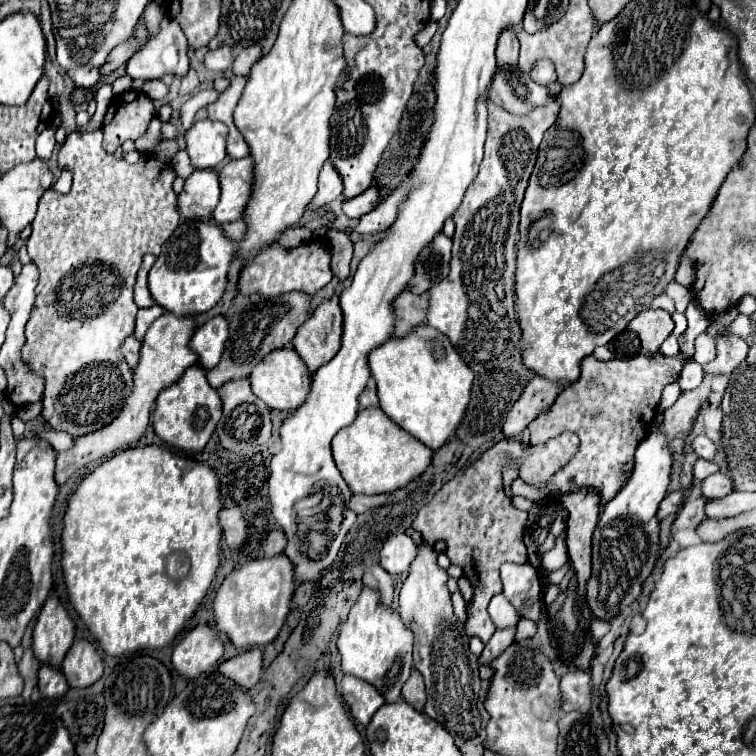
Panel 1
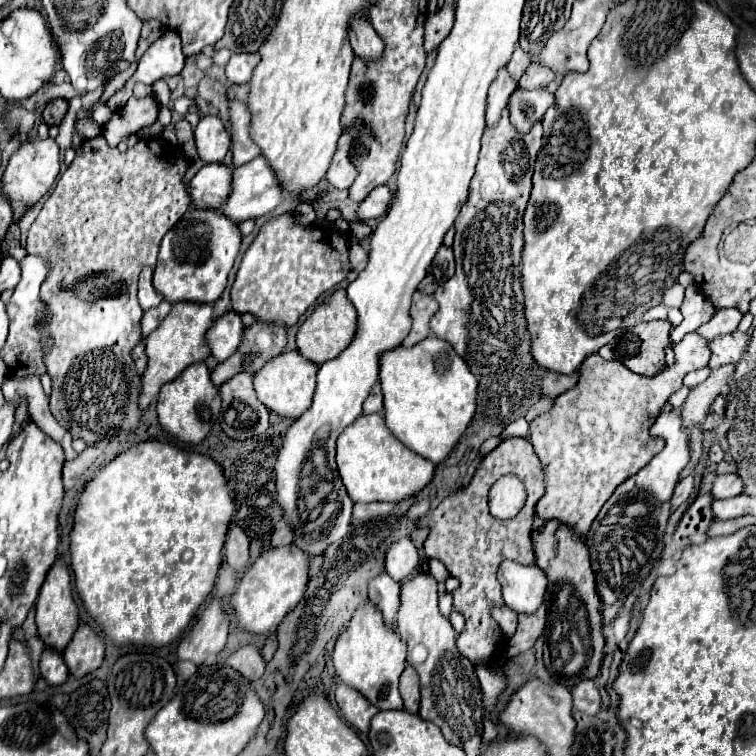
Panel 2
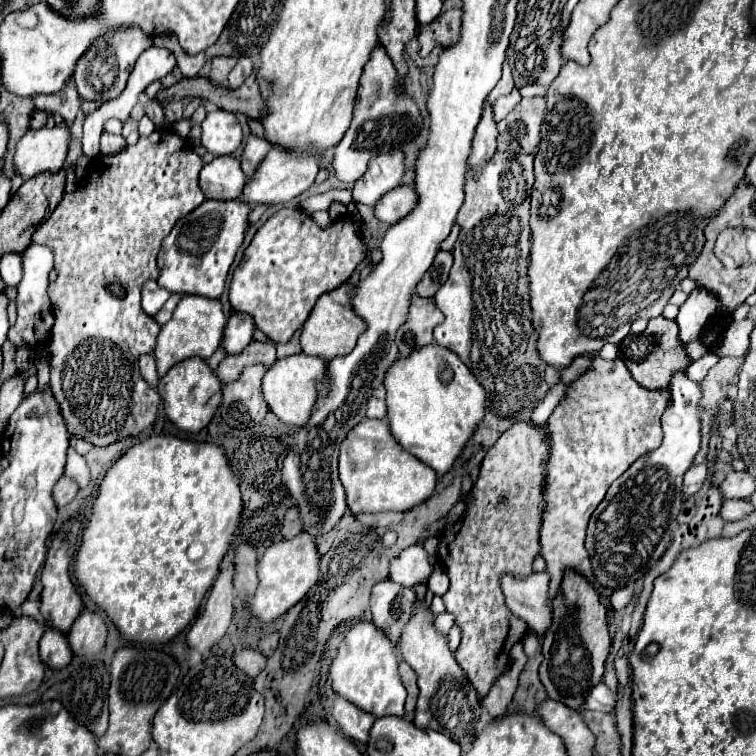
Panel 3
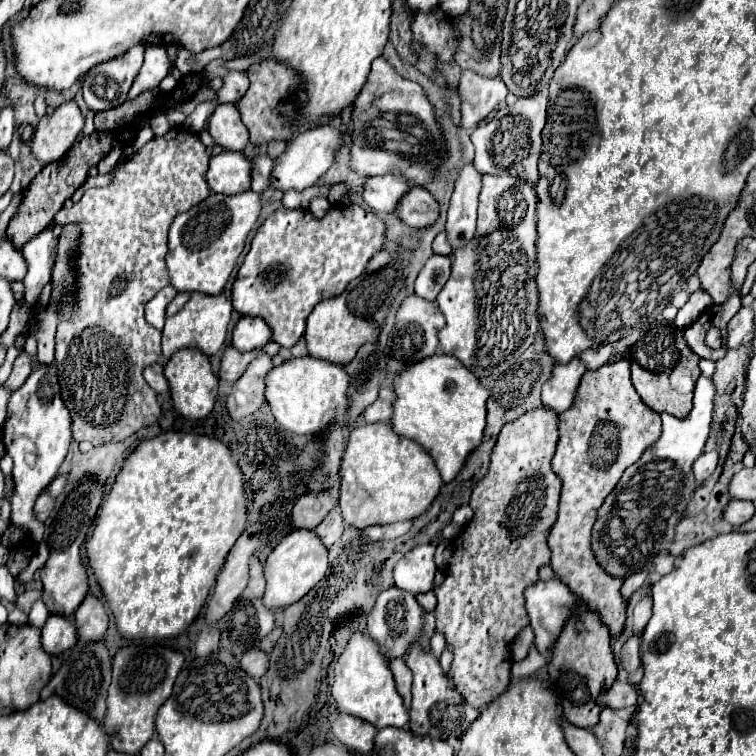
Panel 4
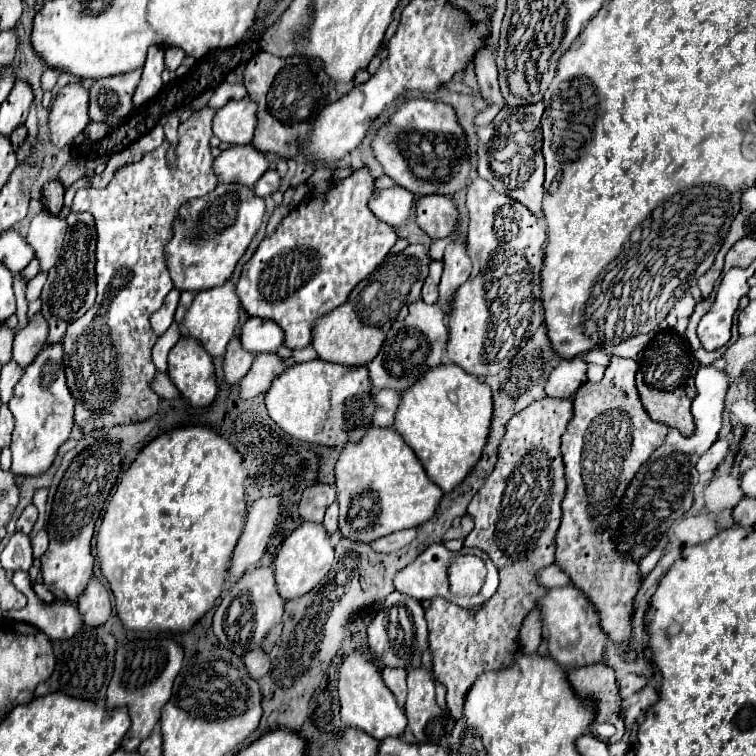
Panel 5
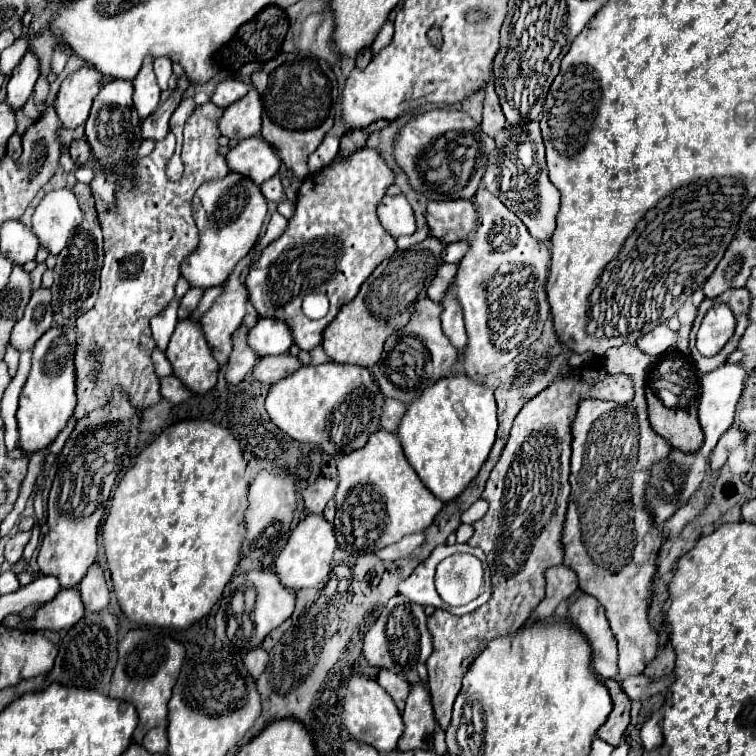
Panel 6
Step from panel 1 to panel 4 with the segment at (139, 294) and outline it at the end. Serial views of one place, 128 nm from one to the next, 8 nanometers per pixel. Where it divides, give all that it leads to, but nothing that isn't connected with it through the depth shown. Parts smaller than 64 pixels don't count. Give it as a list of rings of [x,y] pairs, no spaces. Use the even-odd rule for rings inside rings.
[[[166,286],[166,288],[162,288],[162,290],[146,304],[146,320],[148,320],[148,324],[152,324],[156,330],[162,330],[164,320],[166,320],[166,306],[172,302],[174,296],[176,296],[176,288]]]

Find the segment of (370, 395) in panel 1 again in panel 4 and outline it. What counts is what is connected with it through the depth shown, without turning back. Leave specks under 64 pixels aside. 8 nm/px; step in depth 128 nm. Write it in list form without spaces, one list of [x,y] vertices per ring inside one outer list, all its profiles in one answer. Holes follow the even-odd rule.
[[[382,386],[378,392],[378,400],[372,402],[364,410],[364,422],[390,422],[394,408],[394,390],[392,386]]]

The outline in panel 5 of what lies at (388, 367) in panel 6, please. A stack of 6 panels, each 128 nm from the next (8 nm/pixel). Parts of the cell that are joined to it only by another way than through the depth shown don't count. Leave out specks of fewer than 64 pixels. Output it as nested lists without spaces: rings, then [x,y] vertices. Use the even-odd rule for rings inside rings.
[[[424,300],[412,302],[408,306],[408,316],[402,322],[392,324],[380,354],[368,364],[374,392],[382,388],[390,388],[396,392],[408,390],[412,384],[416,384],[416,380],[424,376],[424,372],[442,364],[446,342],[448,342],[448,324],[442,308],[438,304],[426,304]]]

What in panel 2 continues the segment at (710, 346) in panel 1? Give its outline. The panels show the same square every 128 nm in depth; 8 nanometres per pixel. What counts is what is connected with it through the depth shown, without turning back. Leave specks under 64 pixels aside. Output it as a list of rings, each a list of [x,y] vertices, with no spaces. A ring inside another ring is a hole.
[[[716,310],[714,318],[708,324],[704,324],[702,328],[698,328],[698,334],[704,336],[706,340],[712,340],[714,336],[722,336],[722,334],[736,330],[740,320],[742,320],[740,310]]]

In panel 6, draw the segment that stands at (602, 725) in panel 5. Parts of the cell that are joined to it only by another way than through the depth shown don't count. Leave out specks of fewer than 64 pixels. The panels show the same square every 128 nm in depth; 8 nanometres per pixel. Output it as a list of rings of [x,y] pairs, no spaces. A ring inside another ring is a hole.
[[[600,678],[604,682],[604,686],[608,688],[612,702],[614,702],[614,710],[610,712],[606,724],[598,730],[598,738],[608,742],[610,746],[616,746],[620,742],[620,736],[624,734],[626,726],[630,724],[630,698],[624,694],[624,690],[618,686],[616,680],[606,680]]]

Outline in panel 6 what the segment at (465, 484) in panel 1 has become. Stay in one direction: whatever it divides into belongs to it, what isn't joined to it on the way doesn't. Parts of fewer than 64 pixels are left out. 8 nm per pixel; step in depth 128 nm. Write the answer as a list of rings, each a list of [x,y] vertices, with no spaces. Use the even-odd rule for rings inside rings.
[[[592,358],[580,368],[572,368],[568,376],[558,376],[548,388],[528,400],[514,418],[508,444],[482,492],[490,508],[484,518],[474,522],[476,532],[468,540],[470,546],[480,548],[488,558],[492,596],[486,604],[464,616],[454,616],[446,610],[434,610],[428,616],[434,650],[426,662],[426,686],[442,730],[450,726],[452,704],[460,692],[460,680],[468,664],[480,654],[488,640],[500,634],[512,634],[530,618],[544,598],[544,572],[564,562],[562,528],[568,510],[572,420],[576,418],[578,402],[586,398],[604,398],[628,404],[632,396],[634,388],[628,374],[608,374],[604,372],[602,358]]]

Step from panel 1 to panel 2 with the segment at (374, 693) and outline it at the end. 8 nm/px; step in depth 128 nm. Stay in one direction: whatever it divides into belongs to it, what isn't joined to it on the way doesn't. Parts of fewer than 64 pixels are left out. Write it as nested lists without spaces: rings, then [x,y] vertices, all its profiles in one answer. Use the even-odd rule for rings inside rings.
[[[340,684],[336,688],[336,702],[340,706],[342,716],[346,718],[346,722],[356,728],[358,732],[366,734],[370,720],[374,714],[378,714],[378,708],[372,706],[362,694],[358,694],[354,688]]]

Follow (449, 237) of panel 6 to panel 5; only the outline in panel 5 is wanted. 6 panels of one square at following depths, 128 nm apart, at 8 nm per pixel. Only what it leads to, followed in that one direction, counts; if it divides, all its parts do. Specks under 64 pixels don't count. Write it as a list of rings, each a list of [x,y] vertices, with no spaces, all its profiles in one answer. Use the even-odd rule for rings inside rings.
[[[420,196],[416,202],[416,222],[432,240],[440,240],[456,234],[460,214],[448,196]]]

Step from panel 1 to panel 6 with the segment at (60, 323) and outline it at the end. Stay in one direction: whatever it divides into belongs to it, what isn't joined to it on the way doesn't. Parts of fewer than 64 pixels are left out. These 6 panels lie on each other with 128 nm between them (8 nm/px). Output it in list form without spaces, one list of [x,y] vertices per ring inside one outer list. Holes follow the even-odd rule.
[[[206,102],[204,106],[198,106],[194,114],[188,118],[188,124],[184,126],[184,148],[182,148],[182,160],[184,160],[184,176],[178,182],[172,182],[166,176],[166,164],[172,158],[174,152],[174,136],[172,132],[156,142],[156,148],[150,156],[142,158],[136,166],[136,190],[126,192],[122,196],[116,196],[114,206],[108,210],[100,202],[96,202],[98,208],[98,220],[102,224],[104,232],[104,266],[100,272],[100,290],[98,300],[94,308],[84,312],[76,320],[78,330],[78,350],[76,350],[76,394],[78,394],[78,406],[74,410],[76,418],[86,416],[94,408],[104,406],[108,392],[120,384],[128,392],[130,402],[136,408],[148,408],[154,406],[160,396],[160,378],[154,372],[152,366],[152,350],[154,340],[150,334],[150,320],[158,316],[172,300],[174,300],[174,286],[180,278],[180,264],[194,252],[198,246],[198,228],[192,218],[192,198],[200,184],[212,180],[212,178],[224,178],[230,168],[226,164],[226,158],[218,152],[220,144],[220,130],[218,120],[222,116],[222,108],[218,108],[212,102]]]

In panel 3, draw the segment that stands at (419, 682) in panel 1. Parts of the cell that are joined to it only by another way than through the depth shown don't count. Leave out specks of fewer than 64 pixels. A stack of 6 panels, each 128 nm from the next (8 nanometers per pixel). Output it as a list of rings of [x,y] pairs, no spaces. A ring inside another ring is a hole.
[[[400,662],[398,672],[400,672],[402,684],[404,684],[406,692],[408,692],[408,696],[406,696],[406,716],[404,716],[404,718],[412,722],[412,718],[414,718],[414,706],[416,706],[416,698],[418,698],[416,674],[414,674],[414,670],[412,670],[412,668],[410,668],[406,662]]]

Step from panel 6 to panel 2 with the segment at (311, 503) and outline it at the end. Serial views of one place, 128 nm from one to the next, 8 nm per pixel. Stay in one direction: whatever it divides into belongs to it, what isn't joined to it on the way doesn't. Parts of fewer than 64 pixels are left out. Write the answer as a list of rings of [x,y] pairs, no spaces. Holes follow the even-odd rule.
[[[282,518],[276,528],[274,528],[274,534],[272,534],[272,546],[286,546],[286,544],[292,544],[294,542],[294,532],[290,528],[290,524]]]

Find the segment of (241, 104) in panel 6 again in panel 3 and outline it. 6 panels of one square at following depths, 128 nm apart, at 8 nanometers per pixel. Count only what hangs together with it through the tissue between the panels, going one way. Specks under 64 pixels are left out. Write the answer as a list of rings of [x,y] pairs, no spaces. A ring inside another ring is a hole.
[[[216,110],[202,122],[202,146],[216,154],[232,154],[242,144],[242,126],[232,112]]]

